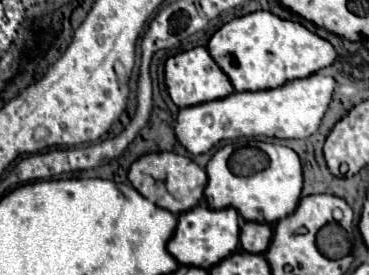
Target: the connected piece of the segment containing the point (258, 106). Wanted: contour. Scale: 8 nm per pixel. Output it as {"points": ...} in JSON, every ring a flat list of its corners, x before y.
{"points":[[311,74,307,78,293,80,273,90,257,92,235,92,221,100,203,102,197,106,183,108,177,118,175,134,177,140,195,156,209,152,223,140,239,136,269,136,269,138,307,138,317,132,321,118,333,98,337,82,331,76]]}

